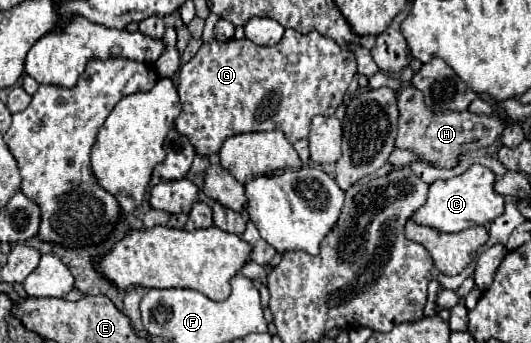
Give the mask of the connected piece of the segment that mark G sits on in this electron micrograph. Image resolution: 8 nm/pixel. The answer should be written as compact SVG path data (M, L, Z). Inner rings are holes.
M288 28L278 46L256 46L246 38L206 42L198 54L180 68L178 74L182 112L176 118L176 128L180 134L188 136L198 154L208 156L216 154L230 134L240 132L262 132L278 128L292 144L300 138L308 138L310 122L314 116L334 116L352 78L356 76L356 58L350 50L342 50L334 40L322 38L318 32L300 34Z

